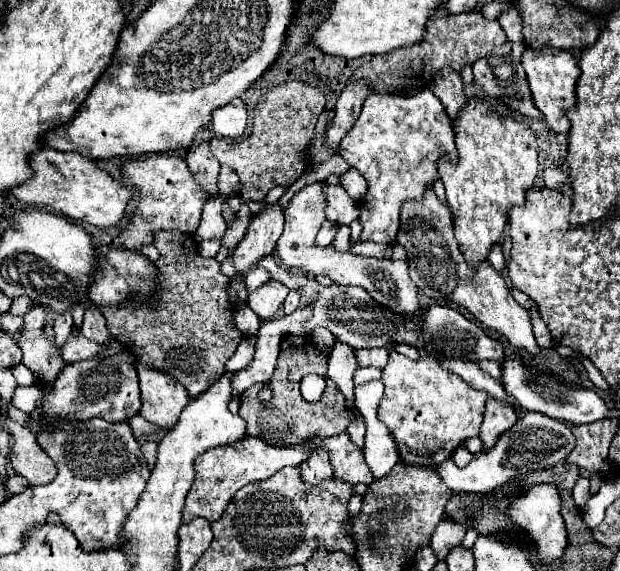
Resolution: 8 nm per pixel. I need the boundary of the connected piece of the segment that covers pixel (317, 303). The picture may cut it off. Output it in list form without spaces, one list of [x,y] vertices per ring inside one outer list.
[[[272,255],[261,258],[256,266],[263,267],[270,273],[272,280],[279,281],[290,290],[298,290],[300,294],[300,306],[294,314],[282,316],[276,320],[268,320],[260,326],[258,330],[258,342],[254,350],[254,358],[248,368],[240,370],[234,374],[234,394],[244,392],[252,384],[268,384],[272,370],[276,366],[278,358],[278,344],[282,340],[282,334],[296,334],[296,336],[308,336],[316,326],[322,326],[330,330],[336,338],[336,342],[348,344],[350,348],[392,348],[394,344],[408,344],[418,350],[430,348],[436,350],[438,354],[446,358],[458,358],[458,360],[470,360],[470,362],[480,362],[480,360],[502,360],[504,358],[504,348],[500,342],[492,340],[490,336],[484,334],[482,328],[466,320],[460,312],[448,308],[448,306],[428,306],[422,310],[422,314],[404,318],[402,314],[380,306],[378,302],[372,302],[370,294],[366,294],[364,288],[356,286],[322,286],[316,280],[310,280],[303,274],[292,273],[276,266]]]

